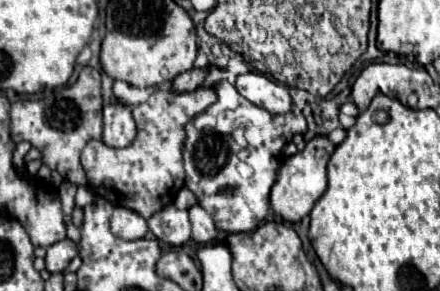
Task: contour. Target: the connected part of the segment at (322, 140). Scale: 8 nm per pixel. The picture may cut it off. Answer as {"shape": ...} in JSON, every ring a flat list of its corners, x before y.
{"shape":[[315,135,301,153,283,161,275,187,271,189,271,207,279,217,283,217,289,223,297,223,305,215,309,215,315,201,327,189,327,161,333,155,333,151,335,145,327,139,327,135]]}

